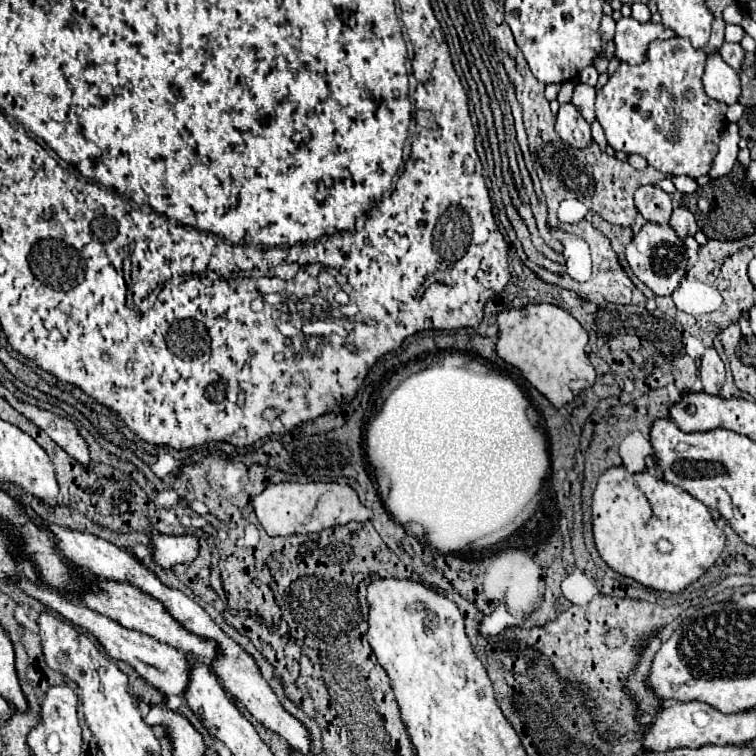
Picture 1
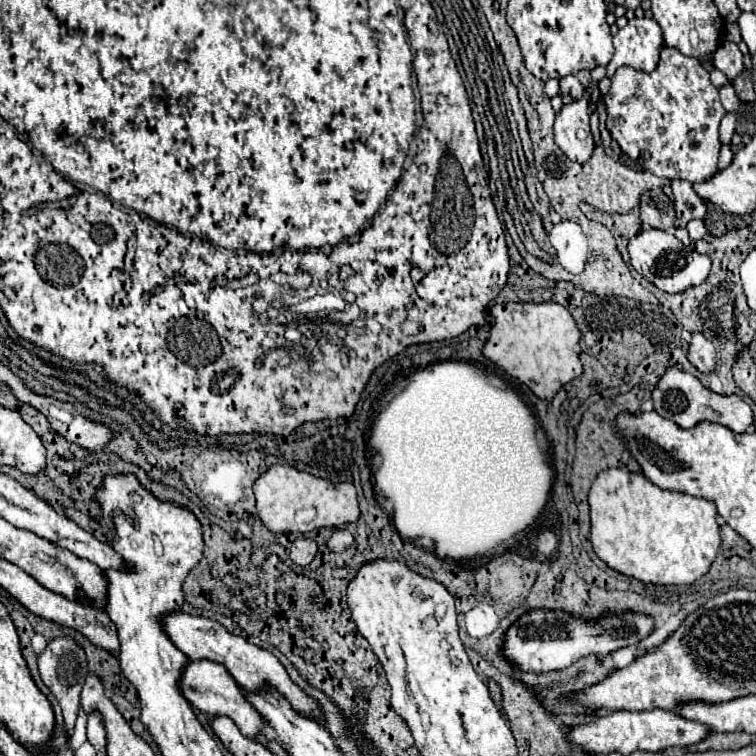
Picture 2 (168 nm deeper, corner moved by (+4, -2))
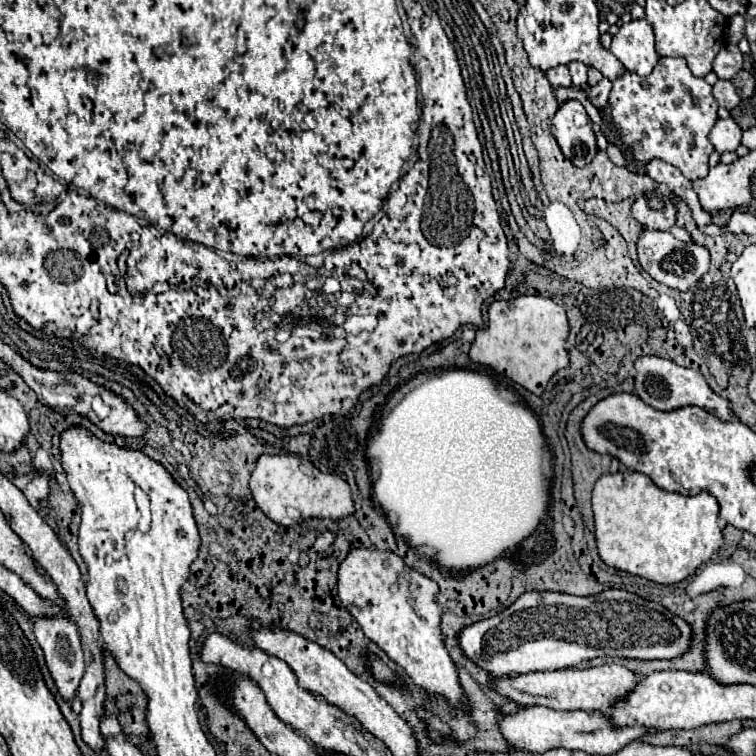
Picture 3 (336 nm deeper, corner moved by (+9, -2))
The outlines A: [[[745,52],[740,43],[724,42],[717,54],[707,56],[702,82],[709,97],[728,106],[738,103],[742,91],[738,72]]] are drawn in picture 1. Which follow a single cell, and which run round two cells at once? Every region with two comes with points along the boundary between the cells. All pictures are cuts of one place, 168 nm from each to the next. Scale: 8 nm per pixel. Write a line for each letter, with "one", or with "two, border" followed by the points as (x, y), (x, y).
A: two, border (718, 51), (718, 54), (737, 72)

